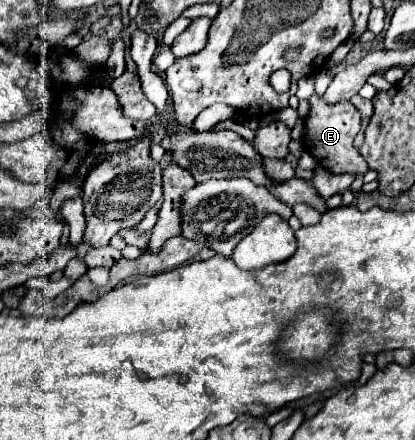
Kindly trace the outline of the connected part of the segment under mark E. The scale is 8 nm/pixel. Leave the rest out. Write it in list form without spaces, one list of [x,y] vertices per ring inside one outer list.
[[[314,94],[310,98],[310,112],[304,118],[304,134],[302,134],[302,146],[308,154],[312,154],[322,168],[326,168],[332,174],[344,174],[344,172],[356,172],[364,174],[368,172],[368,166],[360,152],[354,148],[354,138],[360,132],[360,112],[350,100],[340,100],[336,104],[328,104],[322,96]]]

